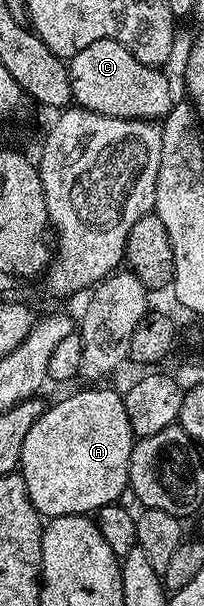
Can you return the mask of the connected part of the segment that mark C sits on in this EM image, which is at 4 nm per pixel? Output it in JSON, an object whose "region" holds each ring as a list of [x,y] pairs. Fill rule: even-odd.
{"region":[[[98,39],[98,43],[82,47],[82,51],[67,62],[67,67],[72,99],[81,109],[131,121],[156,123],[169,113],[174,104],[172,85],[164,74],[165,70],[134,59],[131,51],[117,41]]]}

